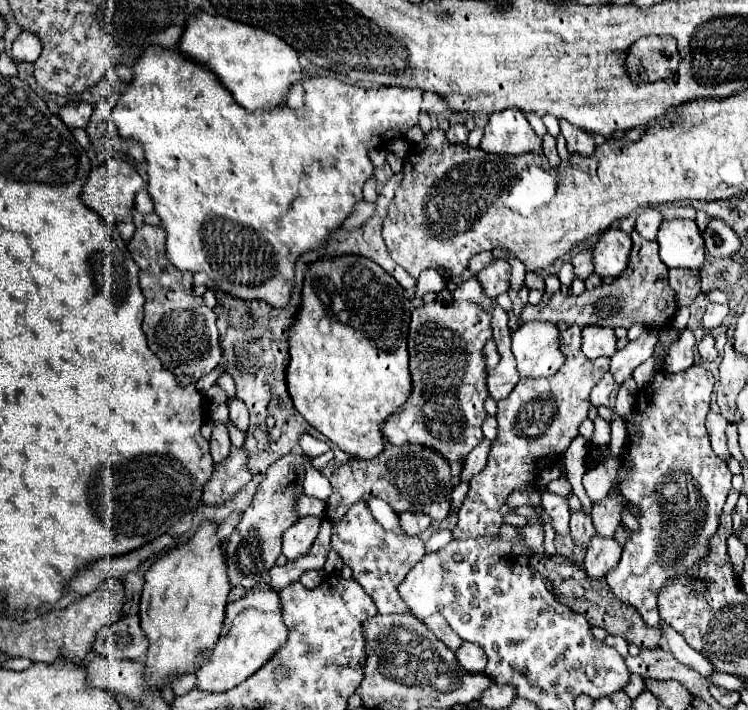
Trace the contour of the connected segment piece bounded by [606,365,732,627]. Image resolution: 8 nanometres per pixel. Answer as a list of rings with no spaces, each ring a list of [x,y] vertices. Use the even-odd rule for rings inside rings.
[[[692,365],[680,373],[658,371],[652,383],[646,389],[636,393],[636,403],[628,415],[624,415],[624,423],[628,429],[628,447],[624,451],[622,467],[626,471],[618,489],[630,507],[638,509],[640,529],[632,531],[630,539],[624,545],[618,567],[606,573],[606,581],[610,589],[628,605],[634,605],[642,619],[656,627],[660,623],[656,595],[664,583],[676,577],[692,579],[696,575],[696,565],[704,561],[708,555],[708,539],[716,535],[722,515],[722,505],[732,489],[732,473],[726,463],[712,451],[710,439],[704,427],[706,413],[710,409],[710,395],[714,389],[714,375],[702,365]]]

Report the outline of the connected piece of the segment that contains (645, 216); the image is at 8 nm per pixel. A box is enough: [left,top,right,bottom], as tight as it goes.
[636,209,664,241]

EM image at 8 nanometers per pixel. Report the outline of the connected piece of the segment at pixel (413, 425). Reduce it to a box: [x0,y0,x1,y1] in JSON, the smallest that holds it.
[382,301,492,477]

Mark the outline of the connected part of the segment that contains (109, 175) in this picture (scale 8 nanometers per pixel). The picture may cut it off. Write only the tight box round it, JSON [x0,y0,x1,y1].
[82,159,144,225]

